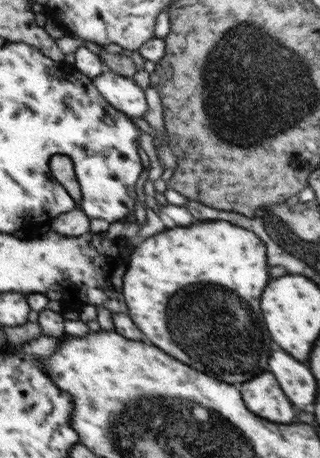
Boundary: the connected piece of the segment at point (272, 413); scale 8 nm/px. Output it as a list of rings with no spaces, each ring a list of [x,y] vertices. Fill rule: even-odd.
[[[263,372],[241,384],[241,396],[245,396],[249,412],[257,412],[257,416],[265,416],[265,420],[273,420],[275,424],[289,424],[293,418],[289,400],[283,396],[269,372]]]

